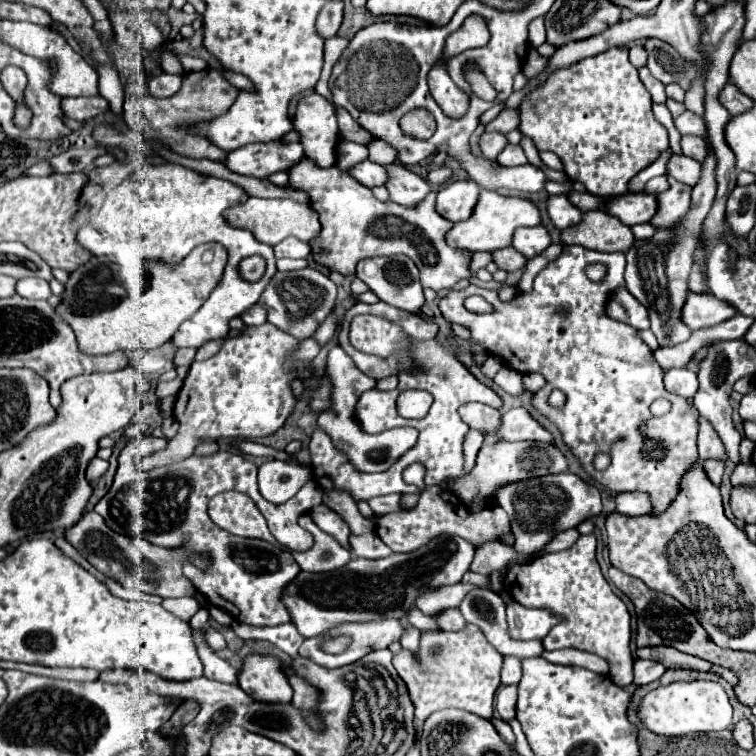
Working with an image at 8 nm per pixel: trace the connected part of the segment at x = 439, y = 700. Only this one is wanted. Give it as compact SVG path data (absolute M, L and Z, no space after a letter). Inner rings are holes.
M468 623L462 631L422 631L420 649L412 653L402 649L394 655L394 667L398 675L406 681L410 699L416 705L414 725L421 728L434 711L456 707L470 713L476 713L485 719L492 719L494 697L500 687L500 671L504 657L486 641L484 633ZM440 645L440 653L432 653L432 647Z

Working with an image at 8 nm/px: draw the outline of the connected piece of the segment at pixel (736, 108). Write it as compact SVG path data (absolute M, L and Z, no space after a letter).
M730 83L724 85L724 89L718 95L718 101L720 101L722 107L726 107L726 111L730 115L744 113L746 109L750 109L750 105L754 105L746 95L738 93L738 89L734 89L734 85L730 85Z

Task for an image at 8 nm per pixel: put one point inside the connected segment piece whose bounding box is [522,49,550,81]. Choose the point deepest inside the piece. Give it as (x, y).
(535, 64)

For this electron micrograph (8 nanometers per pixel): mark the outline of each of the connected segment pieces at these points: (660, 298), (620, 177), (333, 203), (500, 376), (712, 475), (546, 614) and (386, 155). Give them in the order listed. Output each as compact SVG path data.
M656 231L650 239L634 241L626 253L626 289L648 309L652 333L656 335L660 347L670 347L682 343L690 337L690 329L680 321L682 301L686 299L686 277L690 273L690 249L694 241L690 237L678 237L678 233Z
M614 47L552 71L544 83L524 95L520 103L520 131L532 137L540 151L556 153L570 181L580 181L588 193L600 197L624 195L628 181L670 149L668 129L652 113L650 93L638 79L636 67L628 61L628 47Z
M302 157L302 161L290 167L288 177L290 187L310 195L310 205L320 215L322 231L310 243L314 251L312 255L320 265L348 275L354 273L360 259L404 253L420 269L424 289L452 289L458 279L470 277L470 251L452 249L444 241L452 221L446 221L442 215L438 215L434 191L414 207L404 207L394 201L378 201L368 187L358 185L358 181L340 171L336 165L320 167L310 157Z
M502 367L502 369L496 373L494 383L500 385L500 387L502 387L506 393L510 393L510 395L520 395L520 393L524 393L522 373L518 373L518 371L514 371L514 369Z
M704 461L704 463L702 463L702 469L706 471L708 479L710 479L710 481L712 481L716 487L720 487L724 465L722 465L722 463L718 463L718 461Z
M514 599L506 607L506 618L510 635L518 639L544 639L548 631L562 621L560 615L548 609L528 609Z
M374 139L372 143L368 143L368 149L370 149L370 157L368 159L374 161L374 163L380 163L380 165L394 163L396 157L398 157L398 151L390 143L386 143L382 139Z

